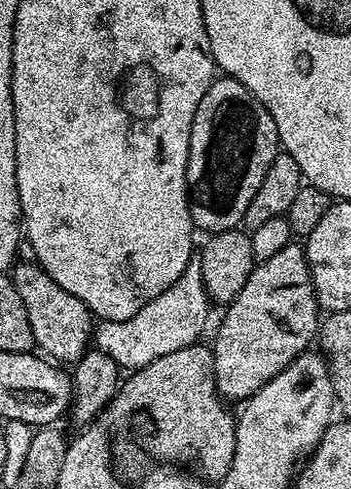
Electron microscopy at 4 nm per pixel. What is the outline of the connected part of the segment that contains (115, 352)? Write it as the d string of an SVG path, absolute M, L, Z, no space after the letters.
M193 253L187 260L187 268L183 268L183 276L171 284L151 304L143 304L135 316L118 322L96 323L93 332L93 342L102 354L111 356L122 371L132 372L142 370L151 360L159 360L163 356L171 356L171 352L179 352L179 348L187 348L198 341L197 338L205 330L209 322L209 306L211 299L209 291L203 284L203 268L200 253Z

